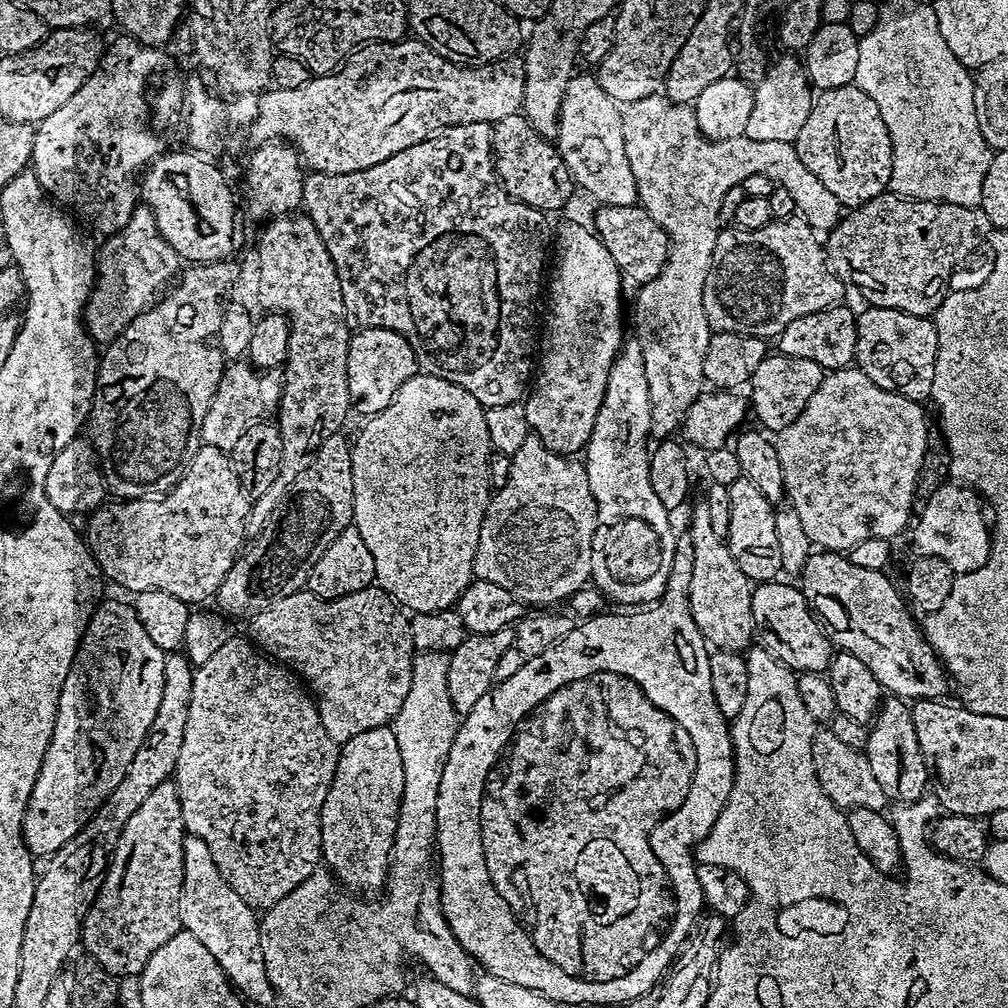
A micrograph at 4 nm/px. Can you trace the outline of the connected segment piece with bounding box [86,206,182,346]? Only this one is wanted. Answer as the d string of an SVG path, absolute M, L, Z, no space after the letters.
M147 206L136 207L132 211L130 222L126 222L124 226L116 232L111 233L105 240L108 241L104 245L101 243L98 248L98 275L94 285L94 291L86 304L86 327L88 335L100 346L107 346L112 343L114 338L118 338L118 334L122 334L125 326L139 312L143 312L149 304L157 299L161 289L182 268L180 255L174 250L174 246L170 246L170 242L166 242L166 238L162 238L162 234L156 225L156 215Z

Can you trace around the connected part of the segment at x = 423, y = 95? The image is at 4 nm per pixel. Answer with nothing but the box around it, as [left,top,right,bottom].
[248,38,526,174]

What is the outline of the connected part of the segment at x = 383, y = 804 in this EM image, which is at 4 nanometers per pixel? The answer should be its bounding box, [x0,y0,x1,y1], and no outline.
[320,727,404,889]

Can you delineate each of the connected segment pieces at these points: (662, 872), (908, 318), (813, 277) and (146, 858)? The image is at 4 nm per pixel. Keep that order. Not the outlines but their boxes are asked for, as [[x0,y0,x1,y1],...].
[[434,534,736,1006],[854,306,938,402],[704,215,846,338],[82,779,185,977]]

